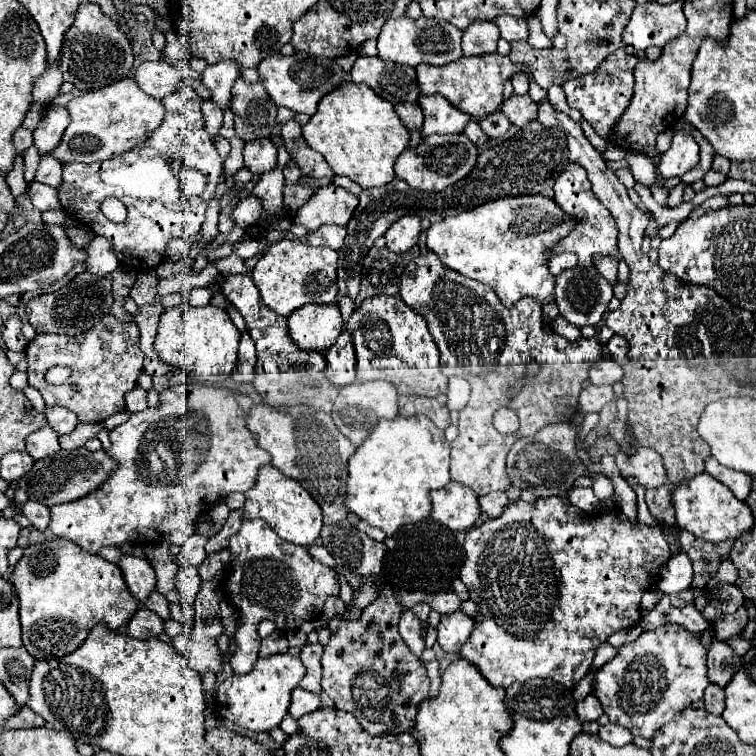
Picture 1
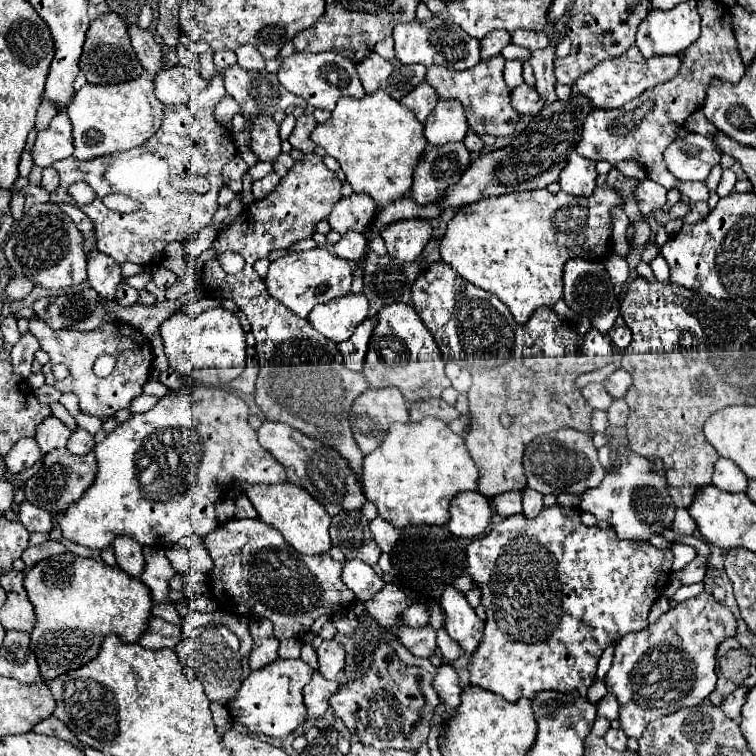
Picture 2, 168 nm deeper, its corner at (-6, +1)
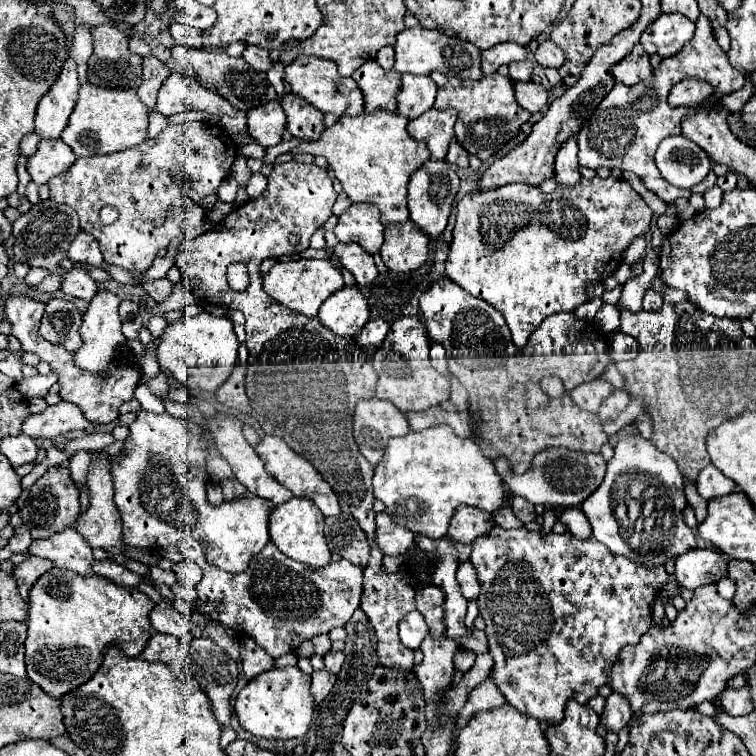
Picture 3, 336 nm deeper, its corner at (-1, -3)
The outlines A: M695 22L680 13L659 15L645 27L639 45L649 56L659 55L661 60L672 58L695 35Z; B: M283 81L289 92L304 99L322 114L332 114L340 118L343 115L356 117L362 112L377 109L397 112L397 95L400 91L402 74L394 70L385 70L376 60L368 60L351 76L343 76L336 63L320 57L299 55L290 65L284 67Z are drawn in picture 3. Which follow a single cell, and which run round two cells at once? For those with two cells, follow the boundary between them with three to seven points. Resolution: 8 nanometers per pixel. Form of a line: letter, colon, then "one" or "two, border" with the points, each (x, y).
A: one
B: two, border (351, 75), (351, 78), (362, 93), (365, 111)

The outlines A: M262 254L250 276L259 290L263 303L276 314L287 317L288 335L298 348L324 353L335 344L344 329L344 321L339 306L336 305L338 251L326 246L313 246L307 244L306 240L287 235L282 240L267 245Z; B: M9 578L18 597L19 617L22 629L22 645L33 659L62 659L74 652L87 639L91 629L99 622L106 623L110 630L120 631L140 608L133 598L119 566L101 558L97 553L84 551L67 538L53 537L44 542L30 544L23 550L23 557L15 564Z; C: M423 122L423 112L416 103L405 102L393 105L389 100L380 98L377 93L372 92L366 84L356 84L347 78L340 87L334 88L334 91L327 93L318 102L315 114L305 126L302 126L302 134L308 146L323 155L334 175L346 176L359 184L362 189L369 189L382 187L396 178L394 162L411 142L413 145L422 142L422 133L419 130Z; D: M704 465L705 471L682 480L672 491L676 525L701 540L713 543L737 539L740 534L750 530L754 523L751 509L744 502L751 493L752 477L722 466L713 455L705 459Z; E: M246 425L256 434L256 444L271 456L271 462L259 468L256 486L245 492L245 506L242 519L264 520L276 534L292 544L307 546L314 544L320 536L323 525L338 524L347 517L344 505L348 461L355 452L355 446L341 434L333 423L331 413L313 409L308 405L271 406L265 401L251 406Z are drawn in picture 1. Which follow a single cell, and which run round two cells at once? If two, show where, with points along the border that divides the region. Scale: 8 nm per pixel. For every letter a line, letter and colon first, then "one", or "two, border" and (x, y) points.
A: two, border (335, 303), (307, 303), (297, 307), (286, 316)
B: one
C: two, border (394, 105), (393, 109), (408, 131), (412, 141)
D: two, border (705, 471), (720, 481), (738, 499), (743, 501)
E: two, border (270, 463), (285, 475), (298, 481), (318, 504), (324, 524)

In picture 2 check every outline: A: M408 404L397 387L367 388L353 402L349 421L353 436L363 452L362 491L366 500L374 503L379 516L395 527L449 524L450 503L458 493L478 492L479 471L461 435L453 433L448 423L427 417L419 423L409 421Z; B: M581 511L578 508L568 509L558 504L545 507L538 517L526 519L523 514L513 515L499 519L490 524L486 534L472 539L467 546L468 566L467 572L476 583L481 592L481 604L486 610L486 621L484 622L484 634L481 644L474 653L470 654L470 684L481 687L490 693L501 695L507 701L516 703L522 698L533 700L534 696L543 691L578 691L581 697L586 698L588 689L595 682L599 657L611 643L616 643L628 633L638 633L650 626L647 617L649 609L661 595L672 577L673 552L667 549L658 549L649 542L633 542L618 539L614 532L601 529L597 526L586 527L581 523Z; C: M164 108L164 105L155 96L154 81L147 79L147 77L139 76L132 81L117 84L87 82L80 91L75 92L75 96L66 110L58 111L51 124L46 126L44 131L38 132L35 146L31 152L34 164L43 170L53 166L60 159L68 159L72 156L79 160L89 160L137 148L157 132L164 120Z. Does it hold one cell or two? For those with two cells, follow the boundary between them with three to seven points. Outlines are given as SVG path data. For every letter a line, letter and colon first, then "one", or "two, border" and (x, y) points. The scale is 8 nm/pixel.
A: two, border (409, 421), (393, 422), (381, 442), (364, 456)
B: one
C: two, border (66, 110), (65, 112), (71, 125), (73, 155)

